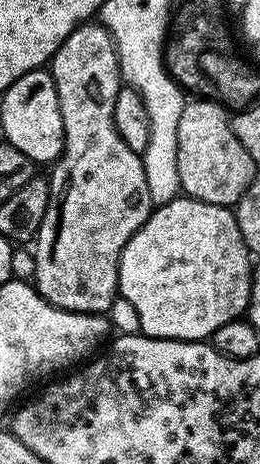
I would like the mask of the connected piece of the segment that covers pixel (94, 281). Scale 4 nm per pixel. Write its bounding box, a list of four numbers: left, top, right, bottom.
[32,20,155,314]

